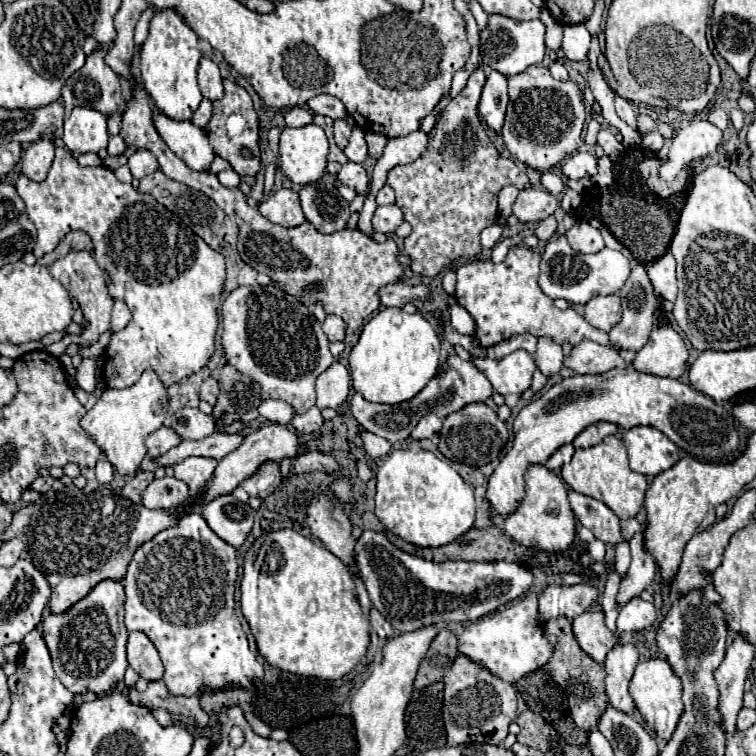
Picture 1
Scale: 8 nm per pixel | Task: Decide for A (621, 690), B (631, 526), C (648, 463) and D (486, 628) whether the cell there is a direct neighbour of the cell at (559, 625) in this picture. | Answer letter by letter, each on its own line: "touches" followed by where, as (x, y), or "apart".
A: touches (604, 683)
B: apart
C: apart
D: touches (550, 644)

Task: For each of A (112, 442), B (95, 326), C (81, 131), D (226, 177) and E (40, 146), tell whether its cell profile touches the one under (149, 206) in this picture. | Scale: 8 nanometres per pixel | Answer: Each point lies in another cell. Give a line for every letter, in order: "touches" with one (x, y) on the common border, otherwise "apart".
A: touches (139, 378)
B: touches (106, 276)
C: touches (66, 148)
D: apart
E: touches (47, 172)

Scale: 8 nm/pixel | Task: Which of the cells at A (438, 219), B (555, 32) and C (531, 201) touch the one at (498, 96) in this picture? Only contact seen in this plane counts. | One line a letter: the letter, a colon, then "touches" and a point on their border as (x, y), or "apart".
A: touches (479, 100)
B: apart
C: apart

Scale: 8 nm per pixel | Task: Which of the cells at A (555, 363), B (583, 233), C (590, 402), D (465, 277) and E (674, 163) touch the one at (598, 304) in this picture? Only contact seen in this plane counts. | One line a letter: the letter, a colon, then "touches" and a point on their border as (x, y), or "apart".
A: apart
B: apart
C: apart
D: touches (593, 325)
E: apart

